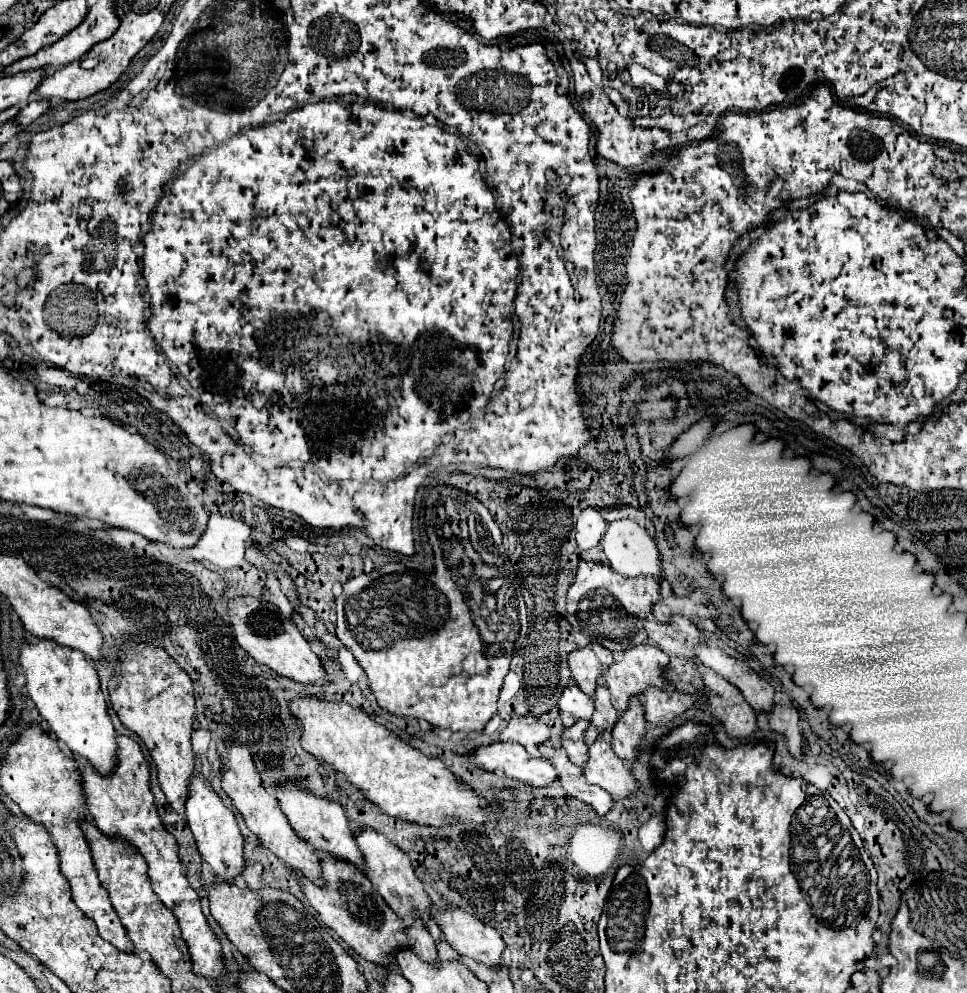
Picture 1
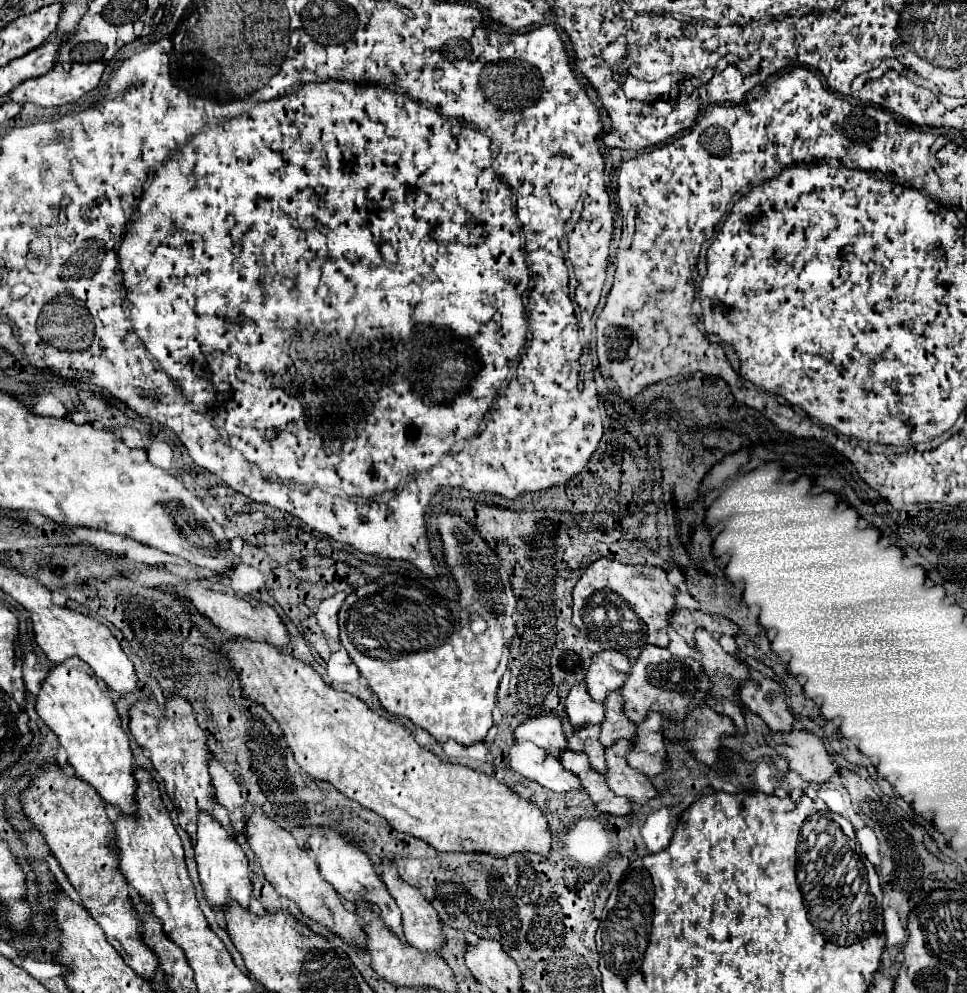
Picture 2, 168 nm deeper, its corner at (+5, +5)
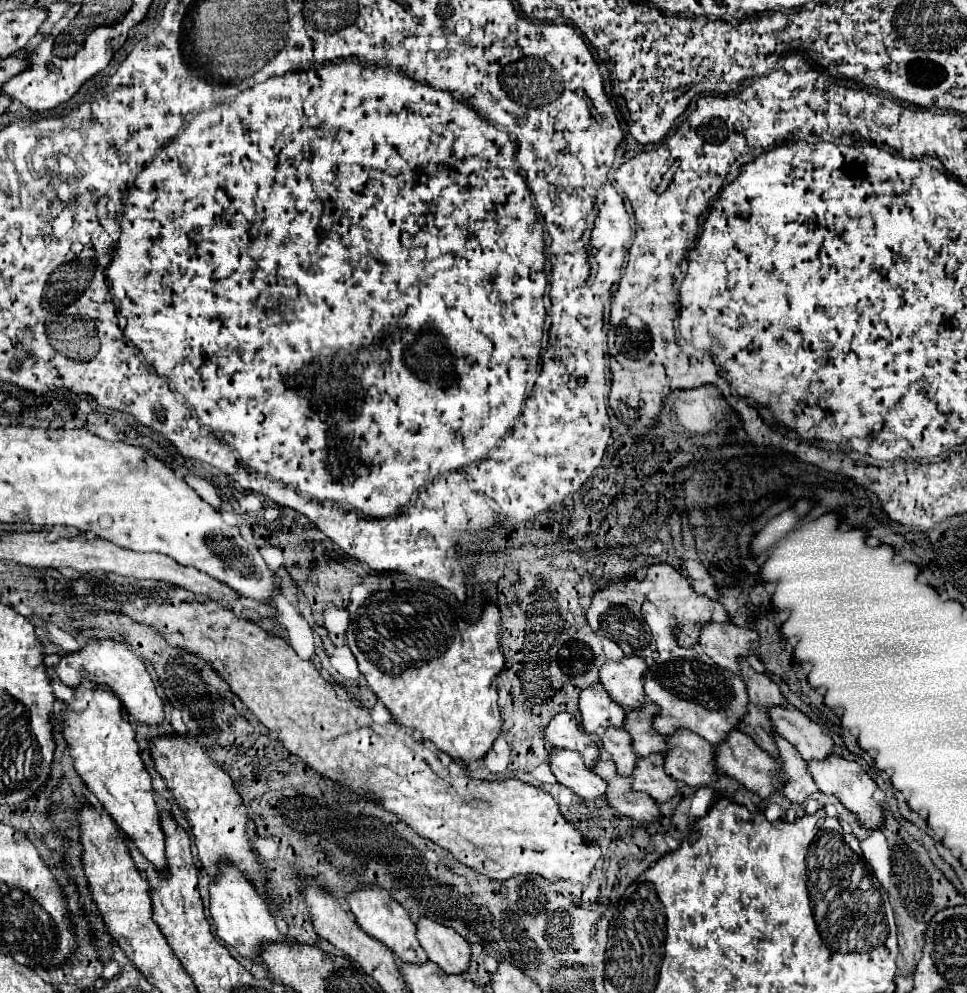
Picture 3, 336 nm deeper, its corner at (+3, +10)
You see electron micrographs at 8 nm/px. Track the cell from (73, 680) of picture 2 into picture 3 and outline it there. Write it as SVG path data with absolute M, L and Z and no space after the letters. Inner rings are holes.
M82 684L74 690L76 700L70 704L70 712L62 720L66 724L64 736L74 758L74 768L88 786L88 790L104 804L114 824L130 838L140 854L154 866L156 872L168 874L164 832L160 826L160 810L154 800L152 778L144 768L134 730L128 718L124 718L122 702L108 690L100 690L94 684Z

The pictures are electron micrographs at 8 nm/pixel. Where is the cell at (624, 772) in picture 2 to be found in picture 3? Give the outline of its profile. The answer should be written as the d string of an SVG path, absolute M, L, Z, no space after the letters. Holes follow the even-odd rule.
M652 754L650 758L640 758L632 774L634 790L650 794L658 804L668 802L680 790L680 784L664 772L664 756Z

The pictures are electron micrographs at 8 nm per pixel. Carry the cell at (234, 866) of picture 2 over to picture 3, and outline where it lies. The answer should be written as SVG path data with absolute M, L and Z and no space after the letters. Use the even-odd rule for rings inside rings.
M222 866L222 872L218 874L216 882L210 886L210 912L220 940L236 948L240 956L252 962L262 962L260 954L264 944L286 942L284 934L280 934L280 930L276 928L276 920L266 900L254 890L254 886L250 886L250 882L246 882L246 878L242 878L242 874L238 874L238 870L230 866Z

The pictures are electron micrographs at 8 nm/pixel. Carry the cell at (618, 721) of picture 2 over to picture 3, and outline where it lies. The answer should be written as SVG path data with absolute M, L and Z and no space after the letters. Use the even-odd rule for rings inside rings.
M644 702L642 710L628 710L626 732L632 734L634 750L642 758L646 758L650 754L666 754L668 752L666 738L652 728L652 720L654 720L654 716L658 716L658 710L660 708L650 702Z

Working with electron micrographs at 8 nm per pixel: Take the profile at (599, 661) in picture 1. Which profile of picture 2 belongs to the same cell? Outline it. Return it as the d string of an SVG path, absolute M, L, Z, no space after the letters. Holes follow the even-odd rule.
M616 649L600 651L592 657L592 663L586 671L586 689L588 695L602 703L606 697L606 691L620 689L620 683L624 683L624 675L630 671L630 661Z

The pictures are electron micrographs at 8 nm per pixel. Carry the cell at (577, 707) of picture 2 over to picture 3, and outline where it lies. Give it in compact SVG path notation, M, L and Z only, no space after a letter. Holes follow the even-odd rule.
M586 688L580 694L580 712L582 726L588 734L598 734L598 730L606 730L610 726L624 728L626 712L624 708L610 698L604 688Z

